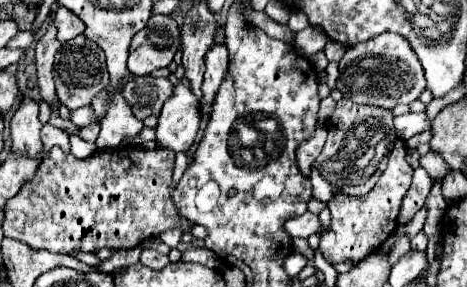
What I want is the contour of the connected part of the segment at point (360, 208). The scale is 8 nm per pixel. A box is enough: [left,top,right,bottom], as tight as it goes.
[319,138,413,264]

